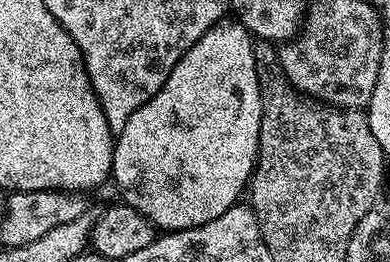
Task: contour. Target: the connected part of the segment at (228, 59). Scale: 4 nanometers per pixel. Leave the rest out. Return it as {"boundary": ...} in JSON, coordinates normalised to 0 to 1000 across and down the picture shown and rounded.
{"boundary":[[[603,65],[564,73],[462,221],[456,248],[446,248],[436,294],[426,294],[426,324],[415,324],[415,340],[405,340],[405,355],[395,355],[395,370],[385,370],[385,385],[374,385],[374,401],[344,416],[344,431],[333,431],[333,462],[323,462],[323,477],[313,477],[313,492],[295,519],[287,569],[285,679],[292,698],[297,683],[300,706],[308,710],[310,752],[305,756],[379,836],[395,870],[421,889],[515,866],[569,828],[569,813],[579,813],[592,790],[608,786],[618,771],[615,740],[623,729],[628,740],[631,718],[638,710],[646,653],[656,641],[656,595],[667,588],[667,481],[674,427],[677,405],[667,366],[662,279],[651,248],[651,137],[646,122],[623,103],[613,73]]]}

